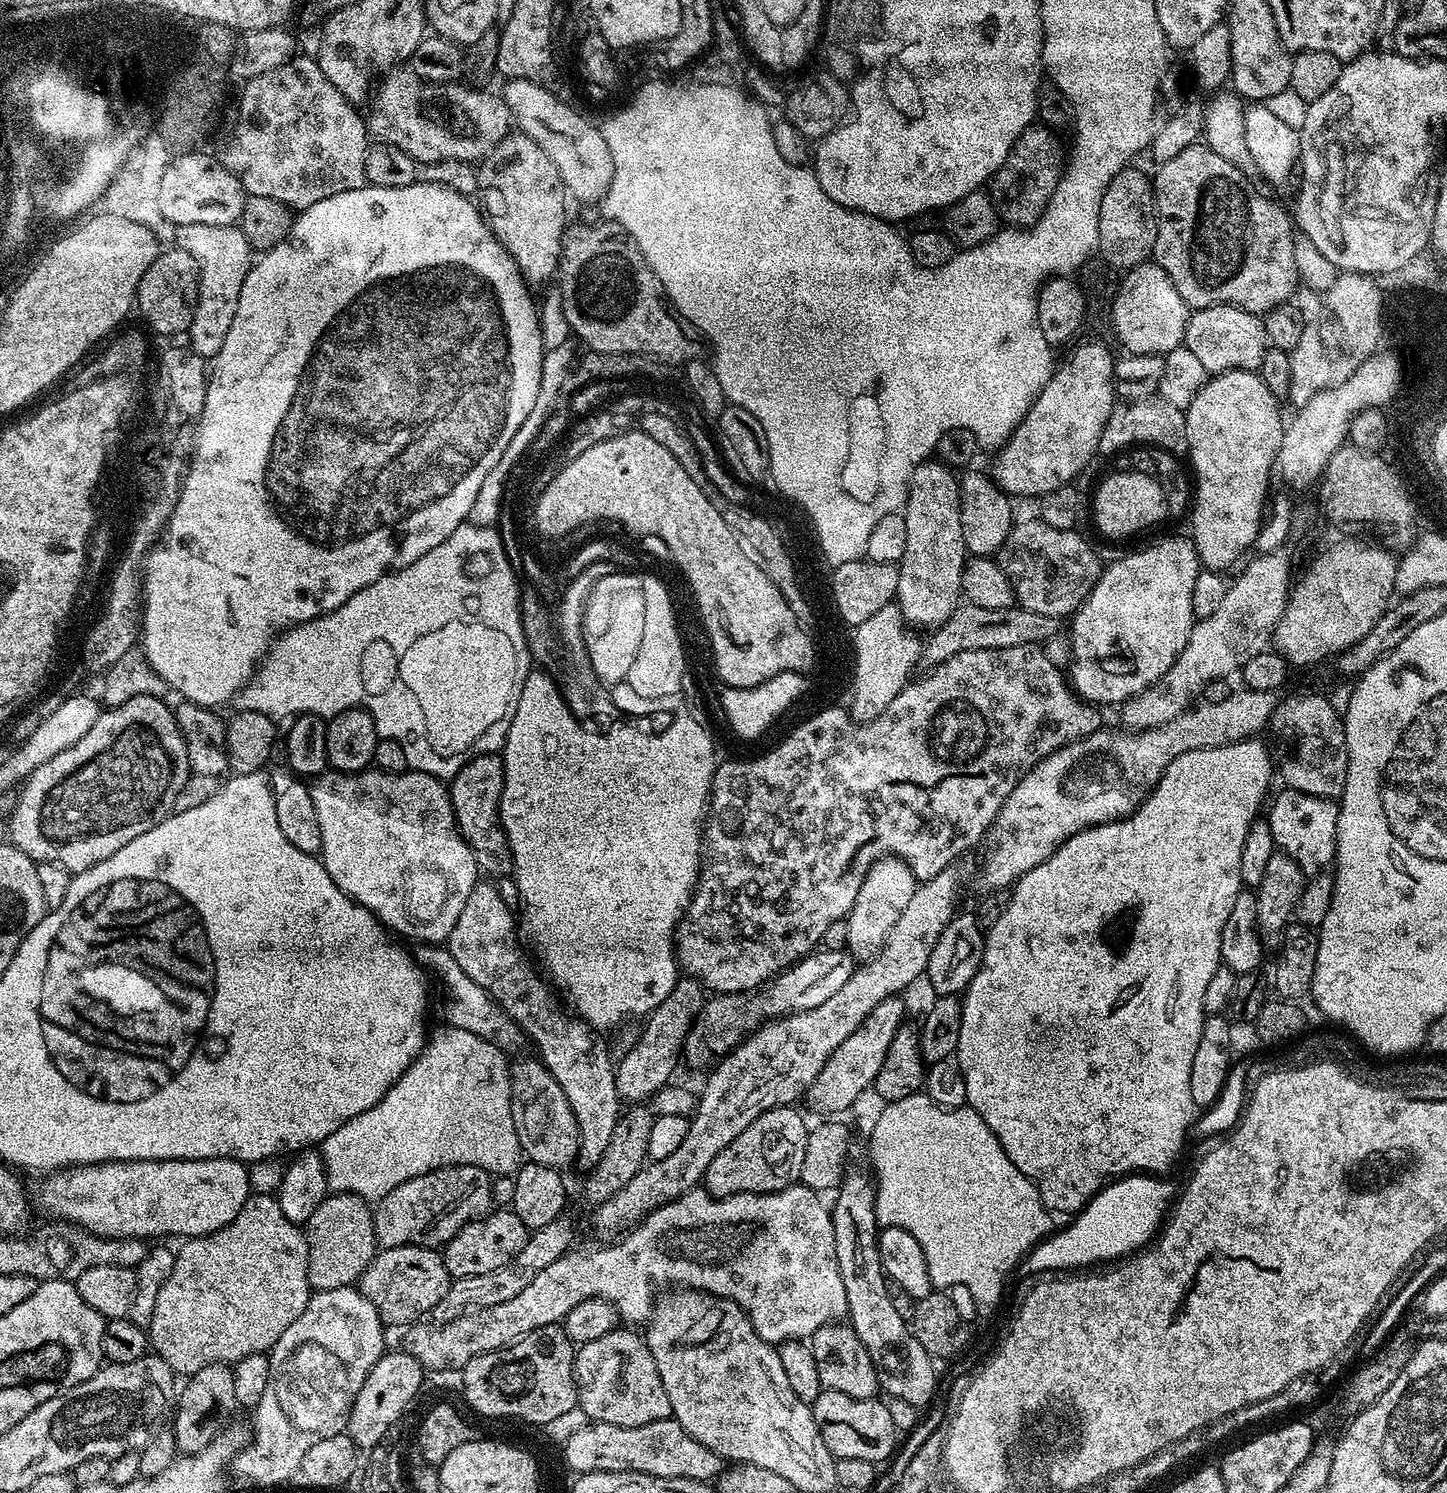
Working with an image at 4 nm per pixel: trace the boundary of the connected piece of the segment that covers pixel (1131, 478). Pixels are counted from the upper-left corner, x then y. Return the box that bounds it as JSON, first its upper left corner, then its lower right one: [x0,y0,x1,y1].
[1092,470,1169,540]

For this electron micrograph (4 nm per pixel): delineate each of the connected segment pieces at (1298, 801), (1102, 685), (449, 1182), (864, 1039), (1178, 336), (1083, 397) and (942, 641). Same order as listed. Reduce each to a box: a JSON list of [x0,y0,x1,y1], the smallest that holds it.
[[1266,787,1340,874],[1070,536,1201,706],[372,1164,493,1249],[806,995,905,1114],[1112,262,1190,356],[990,342,1117,498],[918,602,1066,670]]

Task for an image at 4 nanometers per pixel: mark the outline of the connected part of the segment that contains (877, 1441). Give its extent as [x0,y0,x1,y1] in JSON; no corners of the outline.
[811,1390,898,1465]

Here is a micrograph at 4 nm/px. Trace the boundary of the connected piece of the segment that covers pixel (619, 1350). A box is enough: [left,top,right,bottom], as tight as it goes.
[576,1326,672,1426]

